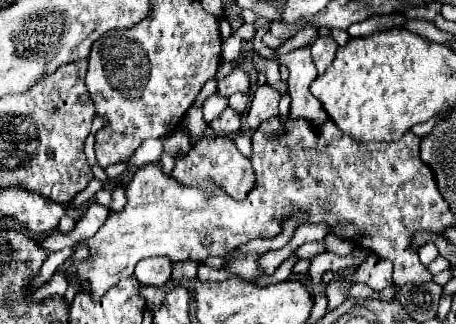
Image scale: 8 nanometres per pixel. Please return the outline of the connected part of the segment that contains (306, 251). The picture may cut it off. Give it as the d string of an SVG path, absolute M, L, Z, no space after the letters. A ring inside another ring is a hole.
M307 242L307 244L299 246L293 254L297 256L297 260L301 260L301 258L311 258L311 256L315 256L319 252L323 252L323 244L321 242Z

